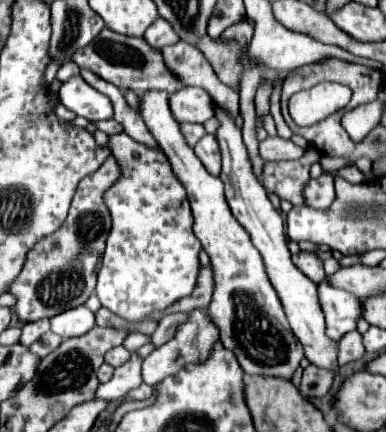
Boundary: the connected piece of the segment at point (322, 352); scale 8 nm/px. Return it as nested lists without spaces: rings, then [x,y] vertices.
[[[219,105],[215,107],[215,117],[219,119],[215,139],[217,139],[221,155],[223,155],[221,181],[225,185],[225,199],[229,203],[229,209],[235,215],[235,219],[239,221],[239,225],[249,233],[253,245],[261,253],[267,277],[269,277],[271,285],[275,287],[275,291],[281,299],[281,305],[285,309],[287,321],[289,321],[295,337],[299,339],[299,343],[305,349],[305,357],[313,365],[319,365],[319,367],[325,367],[325,369],[337,369],[339,367],[339,363],[337,363],[337,341],[333,341],[325,335],[325,319],[323,319],[323,311],[319,309],[317,285],[311,279],[307,279],[291,261],[291,253],[287,249],[283,219],[275,211],[275,207],[271,205],[261,181],[253,173],[245,143],[241,139],[241,129],[235,125],[235,121],[231,121],[231,117],[227,117],[227,113],[223,113],[223,109],[219,109]]]

